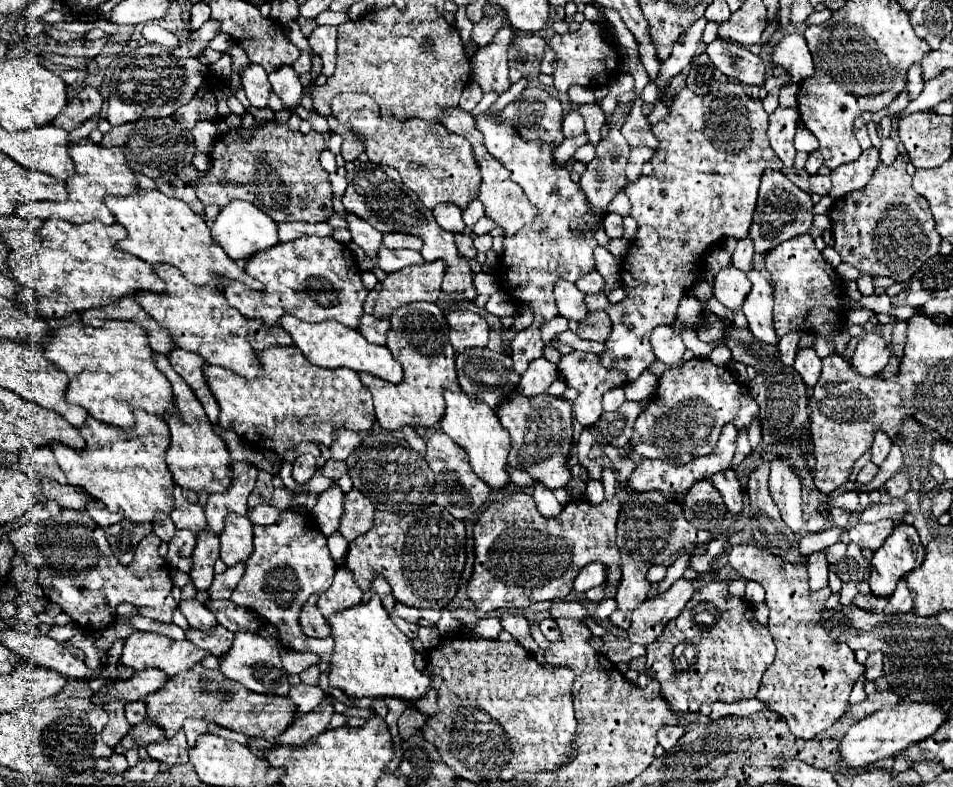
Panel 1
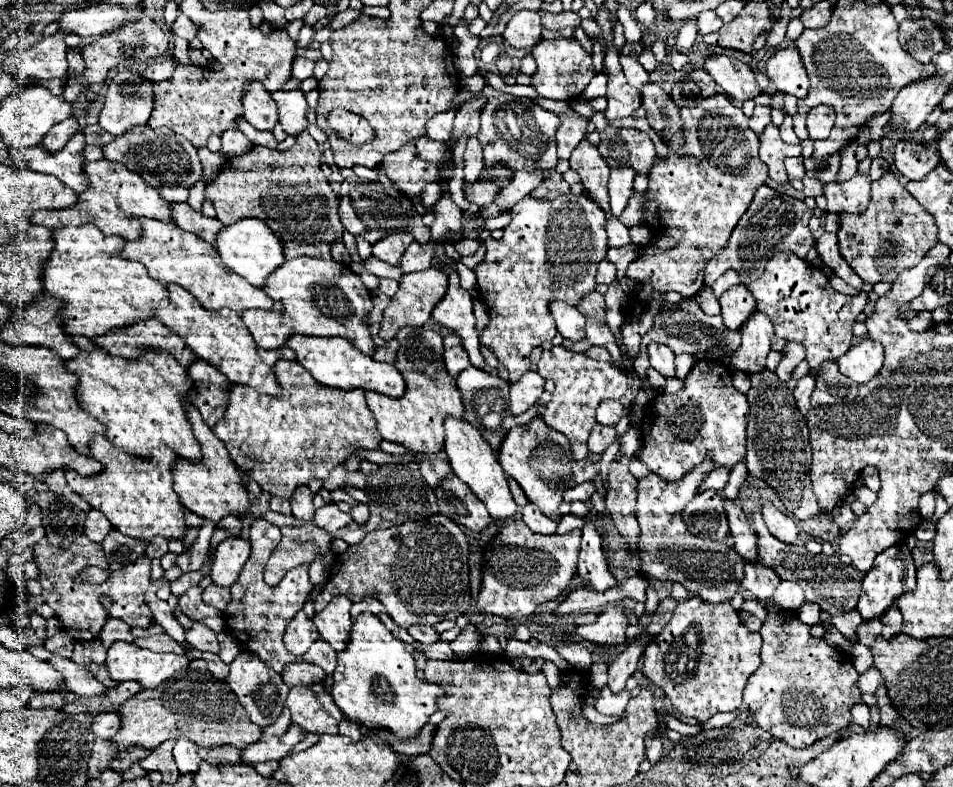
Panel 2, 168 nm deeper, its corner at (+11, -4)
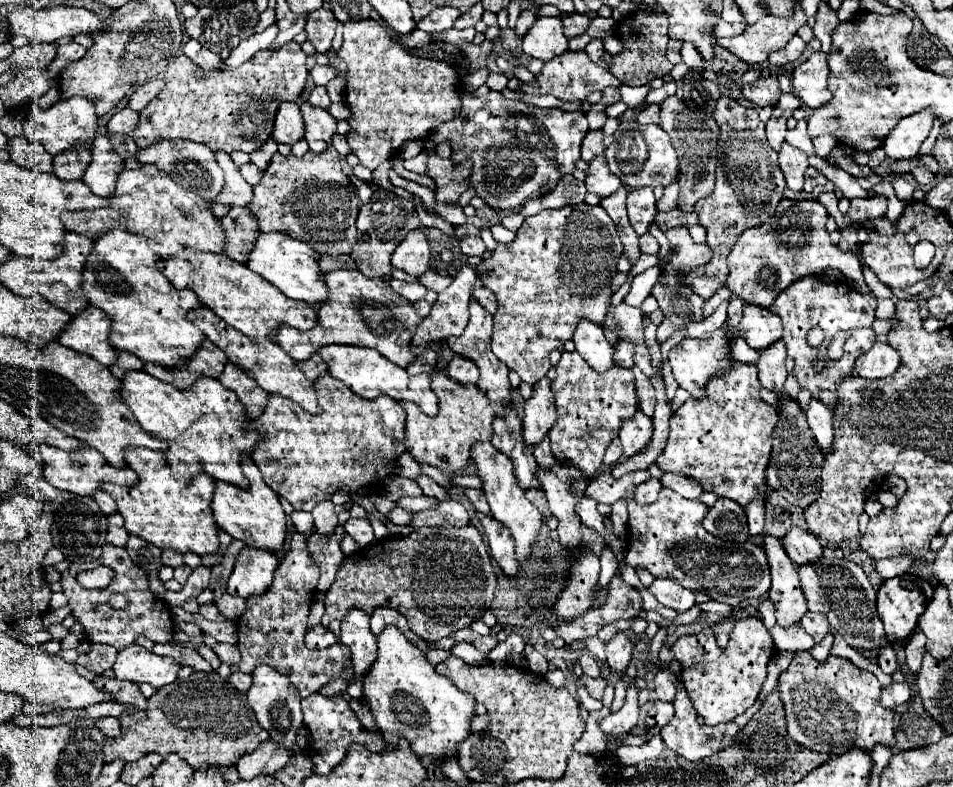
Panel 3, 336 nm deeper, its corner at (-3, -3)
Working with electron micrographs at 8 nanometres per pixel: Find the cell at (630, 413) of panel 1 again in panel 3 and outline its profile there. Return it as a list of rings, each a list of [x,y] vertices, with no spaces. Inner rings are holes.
[[[614,438],[614,442],[610,442],[610,446],[608,446],[606,454],[604,454],[604,464],[614,466],[620,460],[620,456],[622,456],[622,444],[620,444],[618,438]]]

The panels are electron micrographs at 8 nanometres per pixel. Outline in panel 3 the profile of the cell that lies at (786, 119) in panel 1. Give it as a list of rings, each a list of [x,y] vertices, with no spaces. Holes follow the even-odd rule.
[[[784,142],[778,152],[778,164],[780,164],[780,170],[784,172],[788,188],[794,192],[800,192],[804,186],[804,172],[808,168],[808,156],[802,150]]]

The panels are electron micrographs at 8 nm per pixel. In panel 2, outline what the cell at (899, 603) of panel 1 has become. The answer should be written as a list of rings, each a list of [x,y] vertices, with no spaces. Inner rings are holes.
[[[892,607],[890,611],[886,611],[882,617],[880,617],[882,625],[884,625],[884,631],[882,631],[882,637],[888,641],[892,637],[896,637],[896,633],[902,633],[902,617],[900,617],[900,611],[896,607]]]

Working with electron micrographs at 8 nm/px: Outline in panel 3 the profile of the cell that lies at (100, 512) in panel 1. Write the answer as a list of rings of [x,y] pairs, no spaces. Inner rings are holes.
[[[116,512],[108,516],[108,532],[106,532],[106,540],[112,546],[124,546],[128,542],[128,532],[124,528],[124,518]]]

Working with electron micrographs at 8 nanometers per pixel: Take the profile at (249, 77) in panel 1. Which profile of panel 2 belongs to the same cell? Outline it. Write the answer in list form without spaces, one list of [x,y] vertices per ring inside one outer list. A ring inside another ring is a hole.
[[[252,81],[244,99],[244,119],[258,131],[272,131],[278,123],[278,109],[270,93],[258,81]]]

